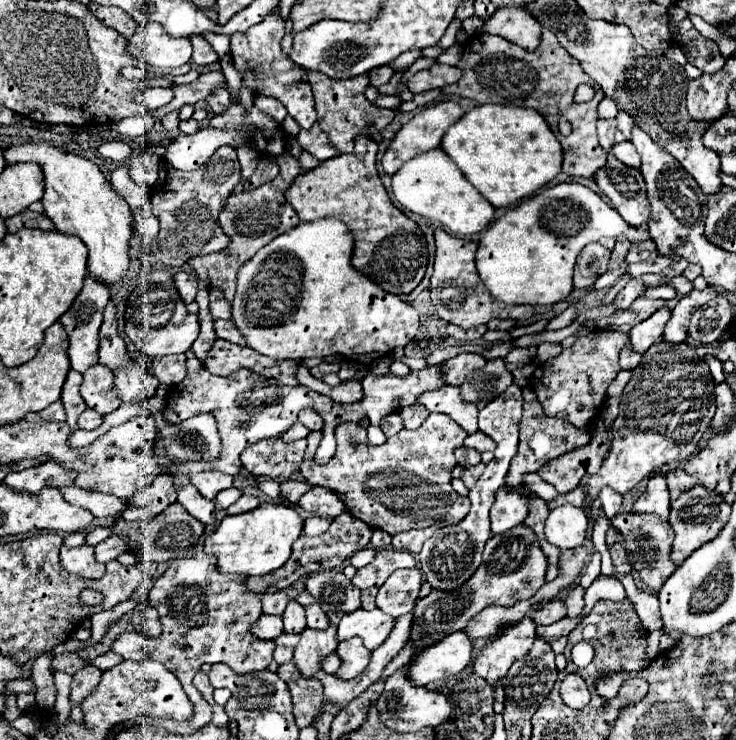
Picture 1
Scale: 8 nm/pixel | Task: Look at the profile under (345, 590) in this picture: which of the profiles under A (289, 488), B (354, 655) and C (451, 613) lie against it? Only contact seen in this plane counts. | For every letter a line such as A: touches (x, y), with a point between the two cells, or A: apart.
A: apart
B: apart
C: apart

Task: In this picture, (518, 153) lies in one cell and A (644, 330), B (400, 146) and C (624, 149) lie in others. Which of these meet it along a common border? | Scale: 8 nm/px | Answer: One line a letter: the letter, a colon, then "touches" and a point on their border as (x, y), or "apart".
A: apart
B: touches (448, 129)
C: apart

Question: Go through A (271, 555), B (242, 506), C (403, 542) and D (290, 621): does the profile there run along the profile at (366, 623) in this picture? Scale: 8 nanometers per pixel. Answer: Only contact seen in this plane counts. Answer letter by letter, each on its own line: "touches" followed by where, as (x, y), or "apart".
A: apart
B: apart
C: apart
D: apart

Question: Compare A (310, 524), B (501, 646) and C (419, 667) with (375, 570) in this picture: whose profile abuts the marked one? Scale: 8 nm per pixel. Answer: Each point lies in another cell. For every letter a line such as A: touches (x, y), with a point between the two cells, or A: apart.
A: apart
B: apart
C: apart

